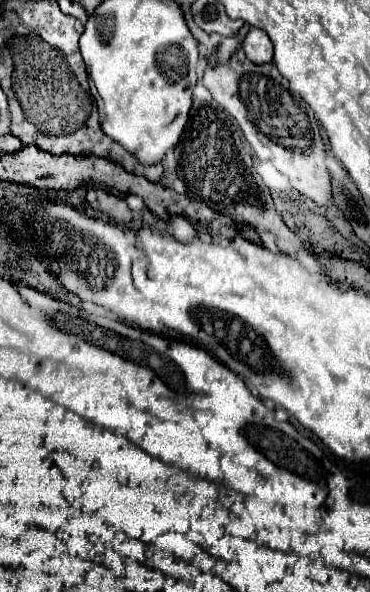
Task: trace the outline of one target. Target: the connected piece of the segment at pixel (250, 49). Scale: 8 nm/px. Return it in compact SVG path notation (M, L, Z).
M251 27L251 31L247 33L245 41L243 41L243 49L249 61L261 65L261 63L271 63L273 61L273 47L271 47L271 39L265 31Z

